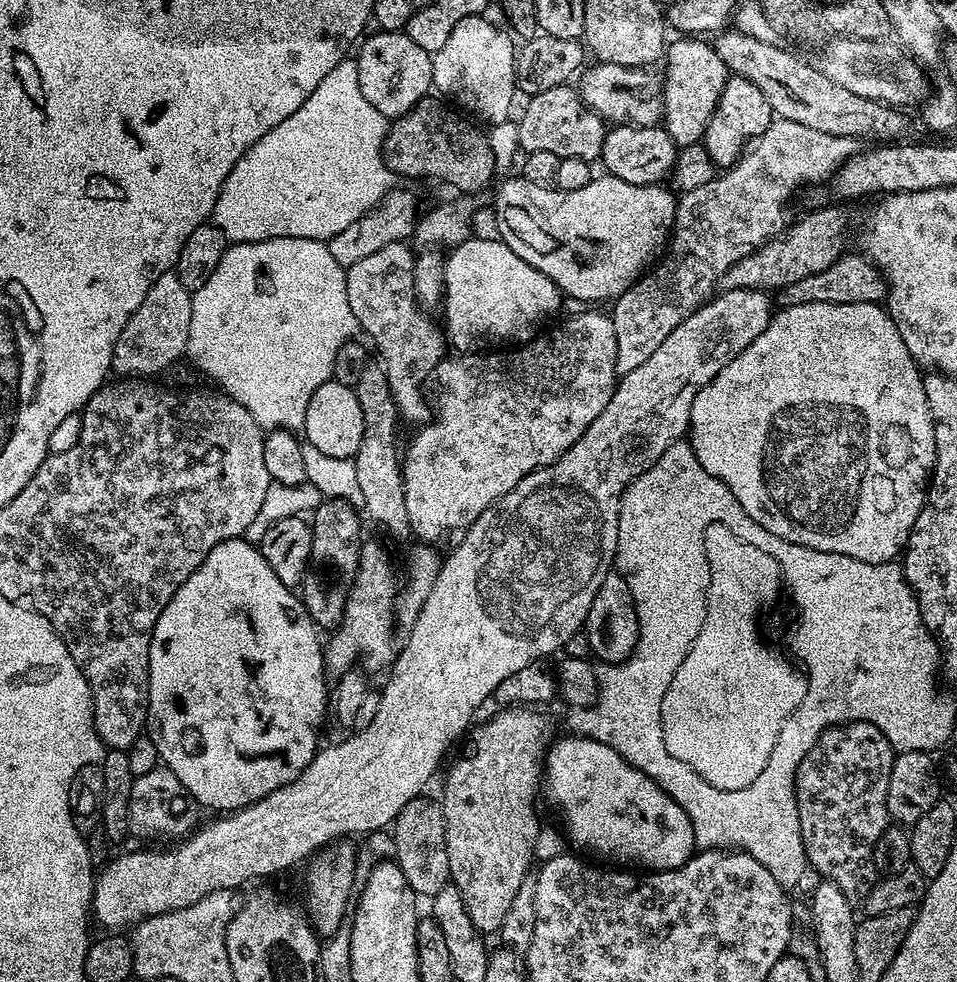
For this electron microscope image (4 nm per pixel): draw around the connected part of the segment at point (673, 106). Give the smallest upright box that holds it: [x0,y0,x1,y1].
[662,38,730,149]

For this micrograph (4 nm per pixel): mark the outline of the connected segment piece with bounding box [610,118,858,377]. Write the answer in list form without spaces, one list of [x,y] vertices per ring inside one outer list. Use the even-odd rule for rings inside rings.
[[[776,118],[745,151],[740,161],[721,171],[710,182],[706,182],[706,186],[698,186],[698,190],[683,193],[676,201],[676,219],[672,224],[666,251],[659,257],[655,267],[645,271],[640,279],[630,285],[611,305],[614,339],[618,341],[617,377],[630,374],[632,370],[642,366],[642,362],[646,362],[646,358],[650,358],[650,354],[654,354],[654,350],[662,346],[663,340],[670,335],[670,330],[678,327],[691,312],[695,312],[705,303],[706,297],[713,293],[726,270],[730,270],[730,266],[734,266],[751,252],[758,251],[775,236],[781,235],[790,220],[784,207],[791,202],[792,195],[803,184],[820,184],[824,179],[827,181],[835,177],[836,169],[856,155],[856,144],[857,141],[851,136],[822,134],[822,130],[810,130],[810,126]]]

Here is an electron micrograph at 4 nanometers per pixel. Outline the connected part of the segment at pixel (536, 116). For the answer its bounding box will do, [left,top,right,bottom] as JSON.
[517,84,606,161]

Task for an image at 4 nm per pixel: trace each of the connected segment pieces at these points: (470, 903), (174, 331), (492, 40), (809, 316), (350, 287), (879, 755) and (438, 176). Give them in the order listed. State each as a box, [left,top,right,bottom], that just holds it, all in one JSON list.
[[442,706,552,934],[112,271,192,378],[431,15,518,126],[690,302,936,564],[346,242,446,426],[796,720,897,906],[383,99,498,192]]

